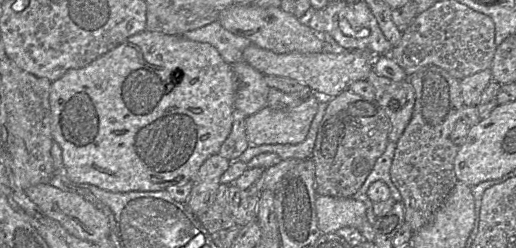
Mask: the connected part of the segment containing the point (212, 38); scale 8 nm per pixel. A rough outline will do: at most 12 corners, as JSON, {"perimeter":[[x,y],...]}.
{"perimeter":[[218,20],[181,36],[210,44],[228,64],[243,60],[248,39]]}

